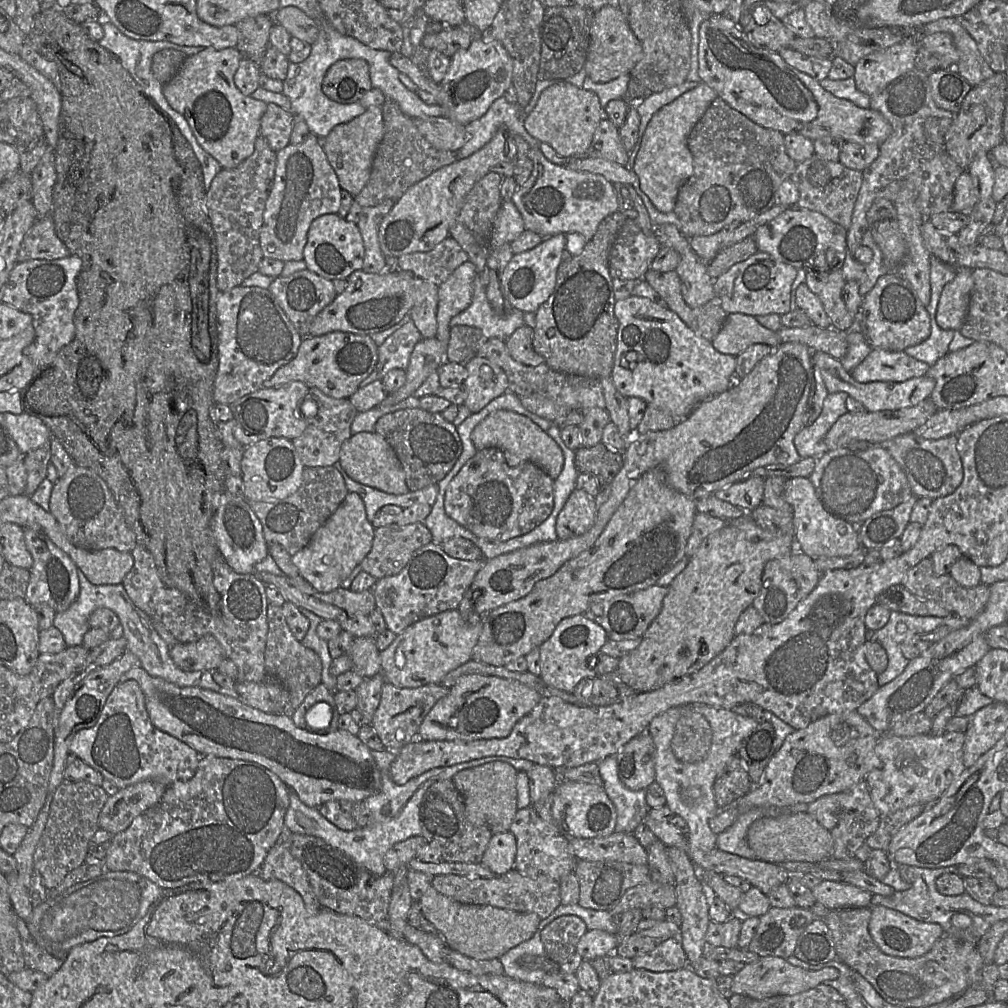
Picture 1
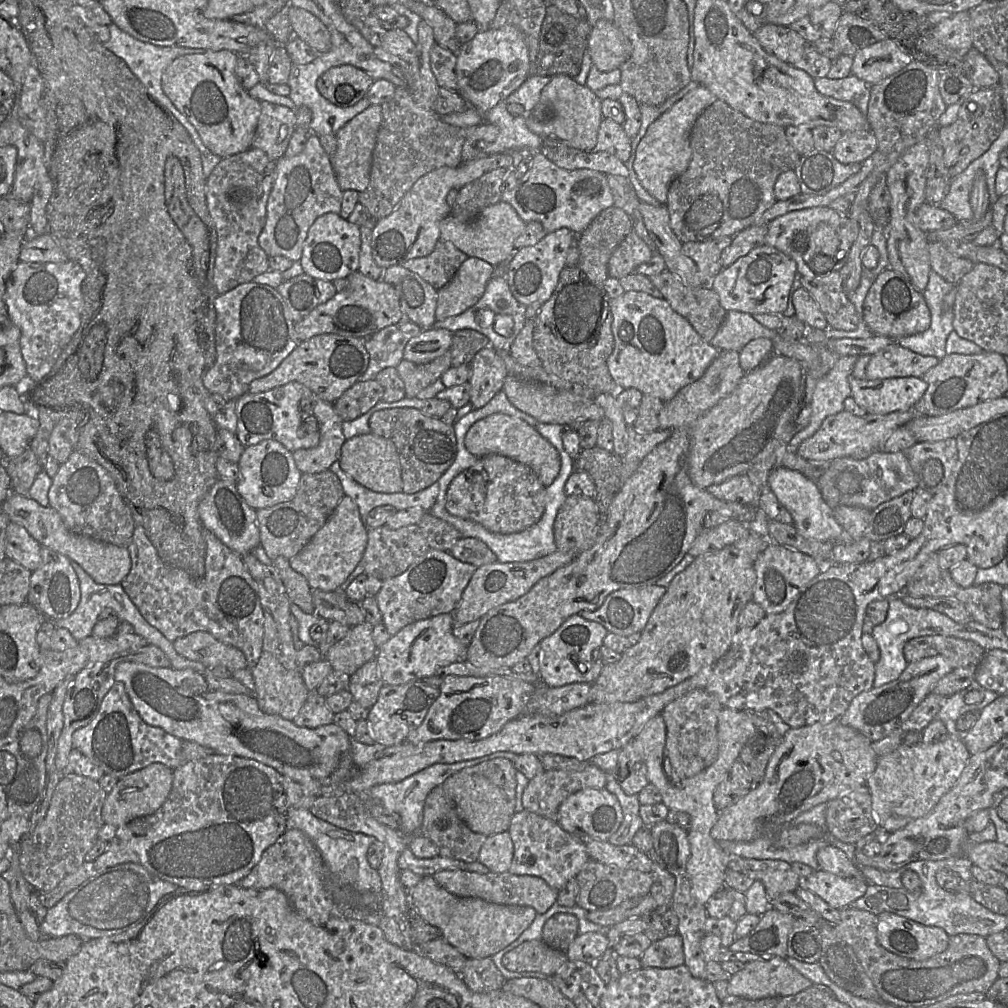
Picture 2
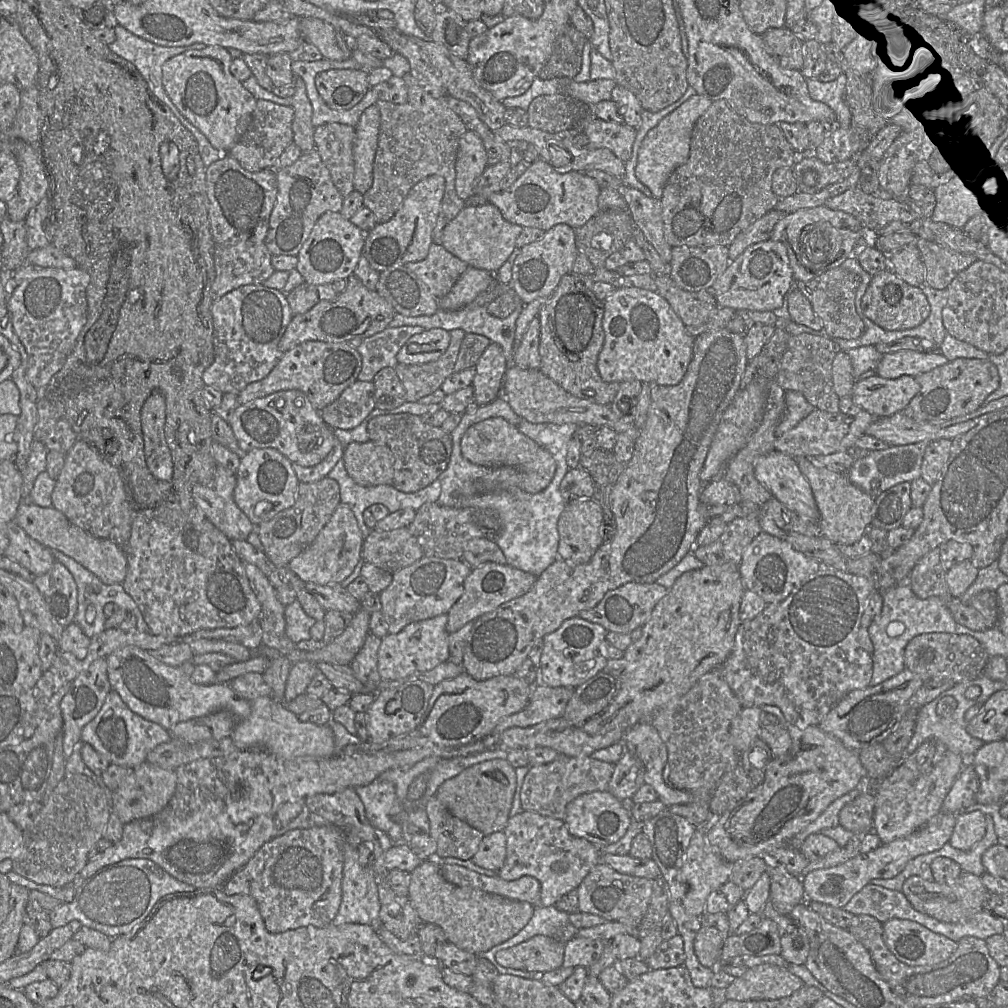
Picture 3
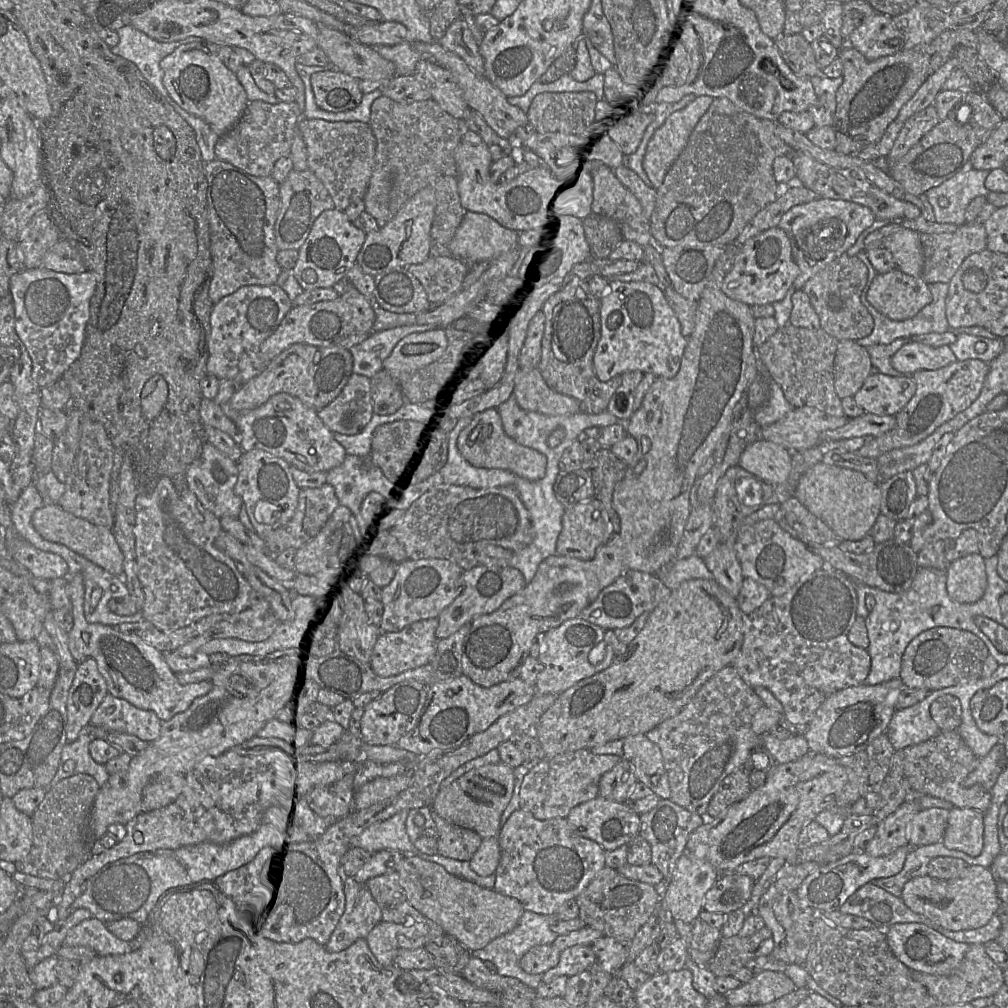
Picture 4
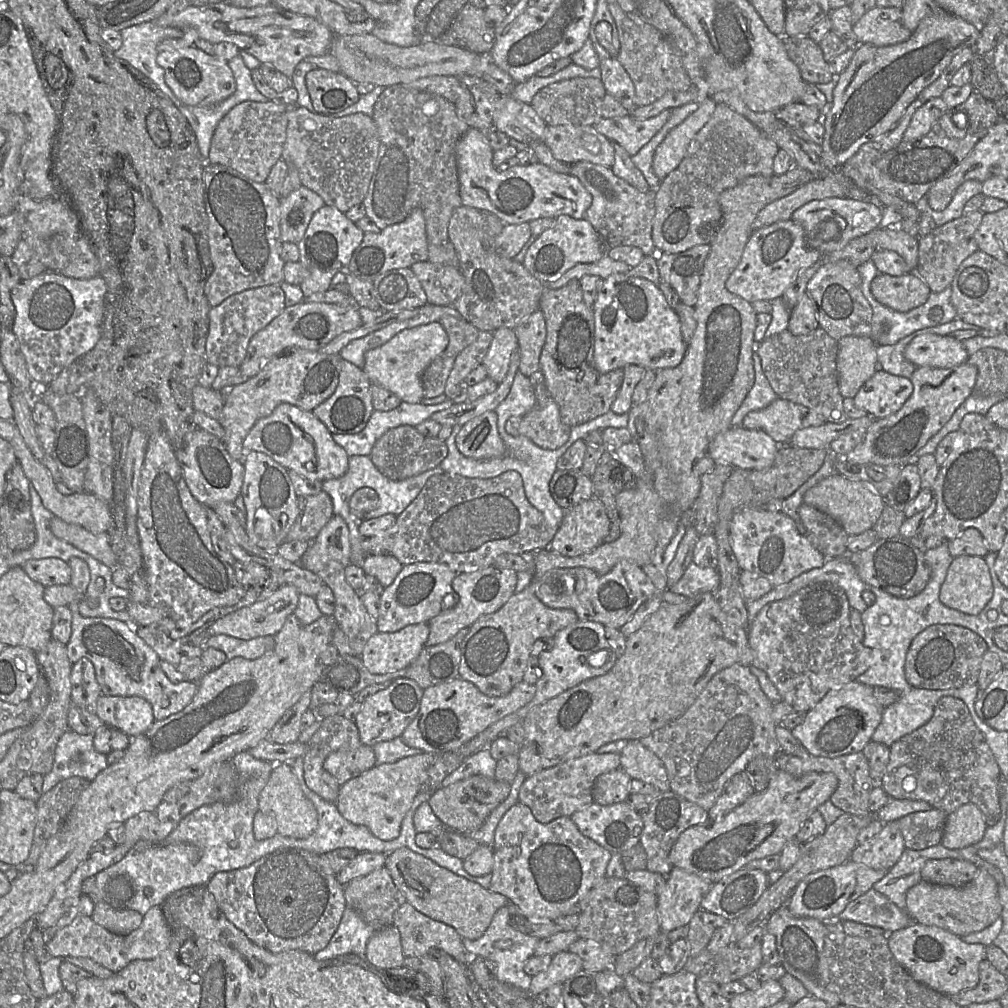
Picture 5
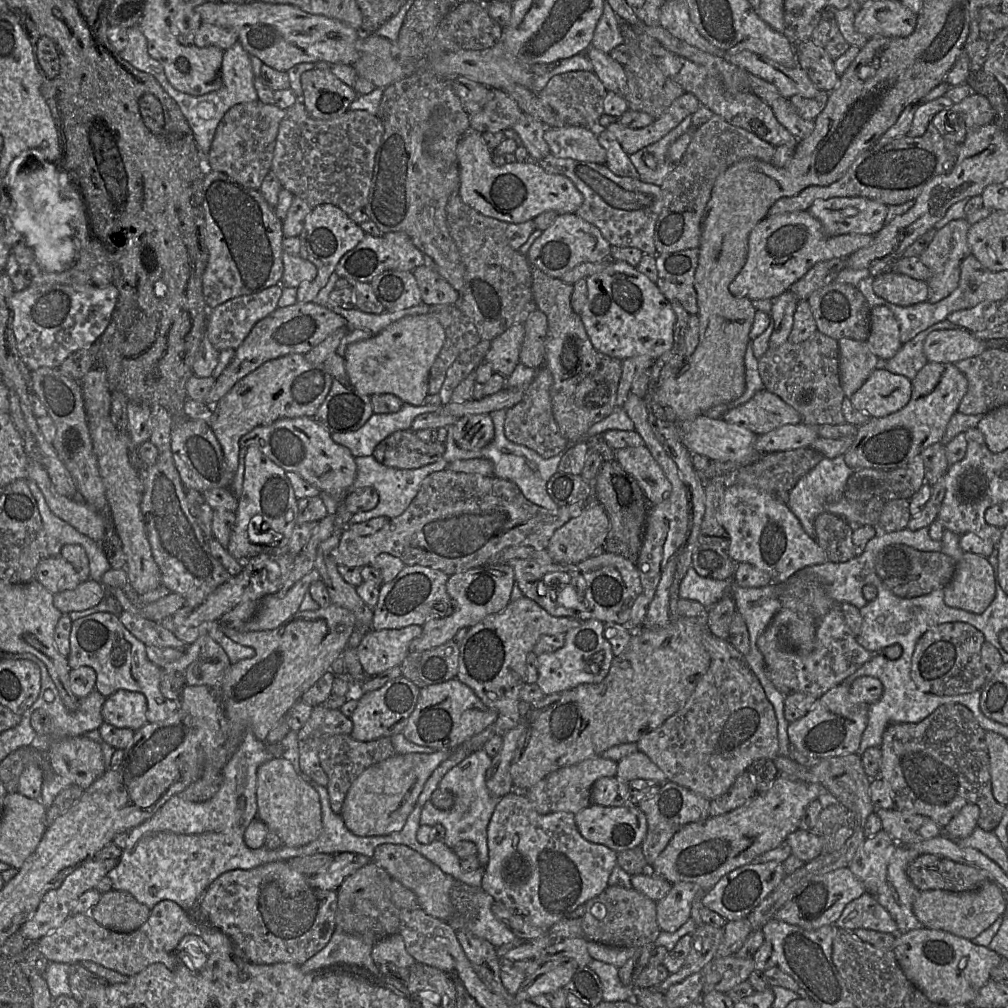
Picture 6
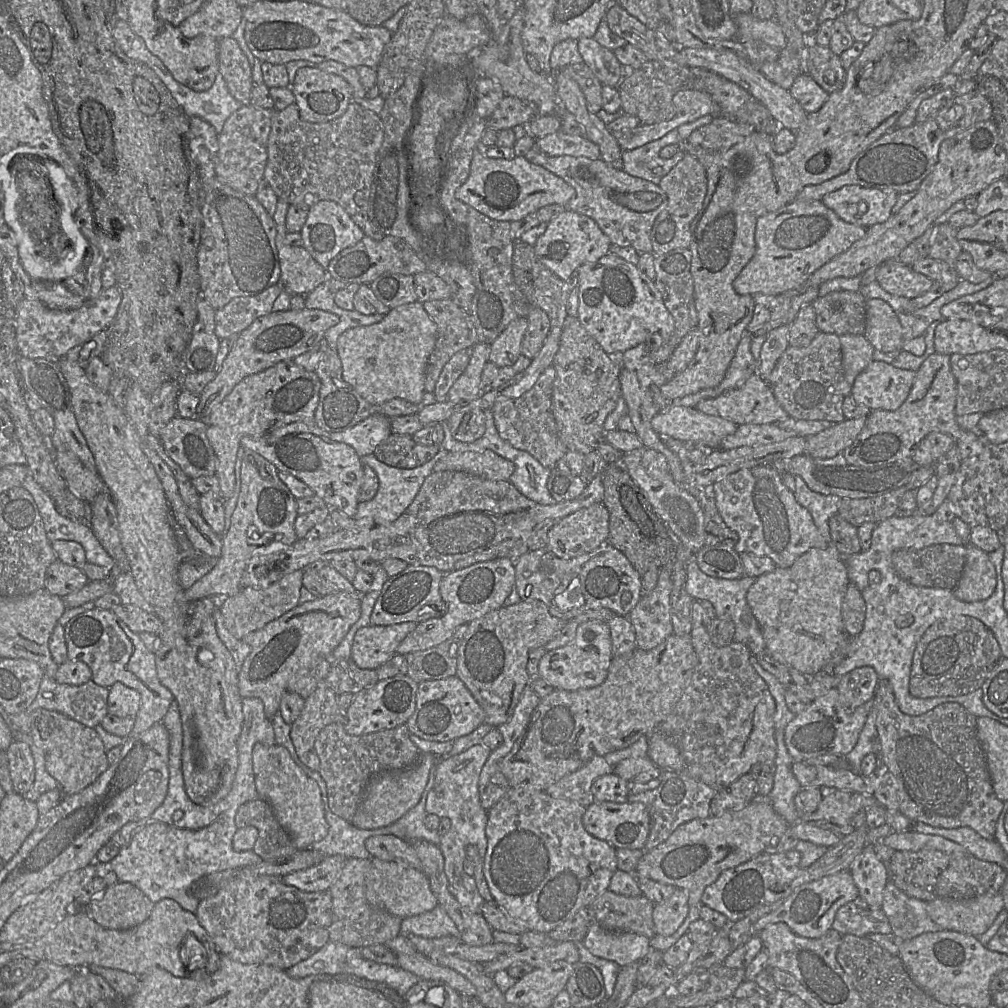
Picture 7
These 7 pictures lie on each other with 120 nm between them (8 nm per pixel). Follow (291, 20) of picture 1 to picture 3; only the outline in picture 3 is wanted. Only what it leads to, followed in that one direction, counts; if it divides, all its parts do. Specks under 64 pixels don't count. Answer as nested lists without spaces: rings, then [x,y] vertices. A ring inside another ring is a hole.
[[[300,18],[300,30],[305,42],[316,46],[324,59],[345,61],[351,57],[347,38],[331,24],[316,18]]]

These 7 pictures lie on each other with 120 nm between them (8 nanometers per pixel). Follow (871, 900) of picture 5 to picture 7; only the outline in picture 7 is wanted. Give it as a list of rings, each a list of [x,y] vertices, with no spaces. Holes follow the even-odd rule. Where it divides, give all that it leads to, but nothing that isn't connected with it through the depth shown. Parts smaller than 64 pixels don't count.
[[[859,896],[838,909],[832,929],[842,936],[853,934],[859,937],[867,937],[867,935],[874,933],[889,934],[892,932],[883,910],[872,908]]]

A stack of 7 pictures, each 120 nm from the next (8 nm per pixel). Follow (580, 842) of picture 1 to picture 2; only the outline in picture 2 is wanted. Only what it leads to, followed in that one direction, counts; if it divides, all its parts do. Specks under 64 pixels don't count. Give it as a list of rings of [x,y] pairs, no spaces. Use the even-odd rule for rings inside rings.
[[[584,841],[590,860],[618,867],[620,869],[638,870],[650,873],[653,860],[649,854],[638,850],[632,843],[615,846],[609,841]]]

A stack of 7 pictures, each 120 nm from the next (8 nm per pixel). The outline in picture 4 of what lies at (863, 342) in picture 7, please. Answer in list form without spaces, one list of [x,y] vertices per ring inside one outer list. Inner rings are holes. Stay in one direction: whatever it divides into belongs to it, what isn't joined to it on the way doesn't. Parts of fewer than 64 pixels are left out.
[[[854,340],[838,342],[834,359],[834,387],[842,400],[853,397],[872,373],[872,363],[866,347]]]

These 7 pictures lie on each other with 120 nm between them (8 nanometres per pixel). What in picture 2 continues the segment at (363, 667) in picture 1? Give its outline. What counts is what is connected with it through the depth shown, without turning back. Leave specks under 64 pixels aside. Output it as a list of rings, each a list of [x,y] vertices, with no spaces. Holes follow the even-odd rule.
[[[364,622],[351,627],[347,635],[324,655],[333,670],[351,676],[366,662],[376,658],[378,647],[372,637],[373,625]]]

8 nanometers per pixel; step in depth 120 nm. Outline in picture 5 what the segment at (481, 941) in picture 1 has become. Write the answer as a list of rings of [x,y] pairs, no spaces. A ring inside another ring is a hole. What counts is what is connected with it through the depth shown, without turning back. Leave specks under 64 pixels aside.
[[[407,847],[398,848],[386,855],[385,867],[404,894],[406,902],[424,915],[452,926],[462,939],[480,938],[497,910],[509,902],[504,895],[485,889]]]

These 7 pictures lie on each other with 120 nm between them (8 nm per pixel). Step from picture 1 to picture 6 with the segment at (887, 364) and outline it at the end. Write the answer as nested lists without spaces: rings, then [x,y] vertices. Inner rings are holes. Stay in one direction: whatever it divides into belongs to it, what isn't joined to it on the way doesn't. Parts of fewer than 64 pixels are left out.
[[[957,327],[932,331],[925,339],[923,351],[930,362],[953,363],[981,354],[987,349],[986,341]]]

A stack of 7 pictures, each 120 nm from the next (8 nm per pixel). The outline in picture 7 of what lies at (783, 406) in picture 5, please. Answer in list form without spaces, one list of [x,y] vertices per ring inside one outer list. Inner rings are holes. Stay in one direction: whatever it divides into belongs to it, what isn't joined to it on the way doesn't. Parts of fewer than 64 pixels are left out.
[[[758,372],[751,375],[741,387],[723,392],[715,398],[704,399],[695,408],[705,414],[727,419],[736,425],[778,423],[789,417],[777,402],[769,384]]]

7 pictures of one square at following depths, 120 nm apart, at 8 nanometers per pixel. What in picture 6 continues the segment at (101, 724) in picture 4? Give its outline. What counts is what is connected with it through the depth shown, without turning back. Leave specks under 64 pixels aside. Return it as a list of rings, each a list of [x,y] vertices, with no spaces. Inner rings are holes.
[[[118,690],[106,698],[101,714],[104,722],[135,732],[147,724],[147,699],[139,692]]]

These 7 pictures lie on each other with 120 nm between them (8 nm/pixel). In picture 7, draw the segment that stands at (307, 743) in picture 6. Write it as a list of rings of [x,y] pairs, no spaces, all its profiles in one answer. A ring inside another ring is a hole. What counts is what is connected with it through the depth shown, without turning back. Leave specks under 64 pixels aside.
[[[324,682],[305,699],[299,717],[291,724],[290,737],[300,761],[313,771],[320,768],[320,760],[315,751],[315,740],[327,725],[347,721],[346,713],[336,703],[337,694]]]

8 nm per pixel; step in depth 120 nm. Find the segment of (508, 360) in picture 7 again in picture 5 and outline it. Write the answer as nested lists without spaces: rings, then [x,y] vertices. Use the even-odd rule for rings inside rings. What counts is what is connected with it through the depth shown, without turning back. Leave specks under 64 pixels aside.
[[[499,328],[493,332],[493,340],[482,364],[488,377],[500,384],[506,377],[513,353],[518,349],[518,339],[514,329]]]

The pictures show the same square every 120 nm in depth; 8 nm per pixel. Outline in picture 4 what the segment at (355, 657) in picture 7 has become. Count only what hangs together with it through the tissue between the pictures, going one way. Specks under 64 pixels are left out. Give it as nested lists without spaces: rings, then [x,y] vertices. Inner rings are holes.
[[[428,618],[414,622],[398,632],[382,632],[373,648],[370,666],[381,677],[390,677],[404,671],[429,664],[436,652],[438,639],[435,632],[438,618]]]

